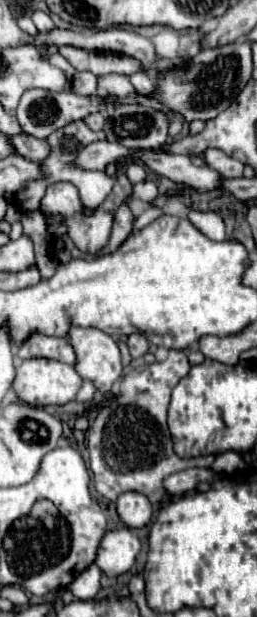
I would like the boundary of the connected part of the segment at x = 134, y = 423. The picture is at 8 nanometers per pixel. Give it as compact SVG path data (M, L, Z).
M169 351L169 357L161 363L151 363L147 365L143 371L133 371L129 375L125 375L119 381L117 393L111 401L111 405L103 407L93 425L87 429L87 447L91 453L91 471L93 471L93 483L95 489L109 501L115 501L121 493L125 491L137 491L143 493L151 503L159 503L165 497L165 489L163 489L163 481L165 477L179 473L183 469L189 467L211 467L211 463L217 459L217 455L205 455L205 457L193 457L193 459L181 459L175 451L173 451L173 441L167 429L167 407L169 407L169 395L173 391L173 387L181 381L181 377L185 377L189 373L191 365L187 359L187 351Z

